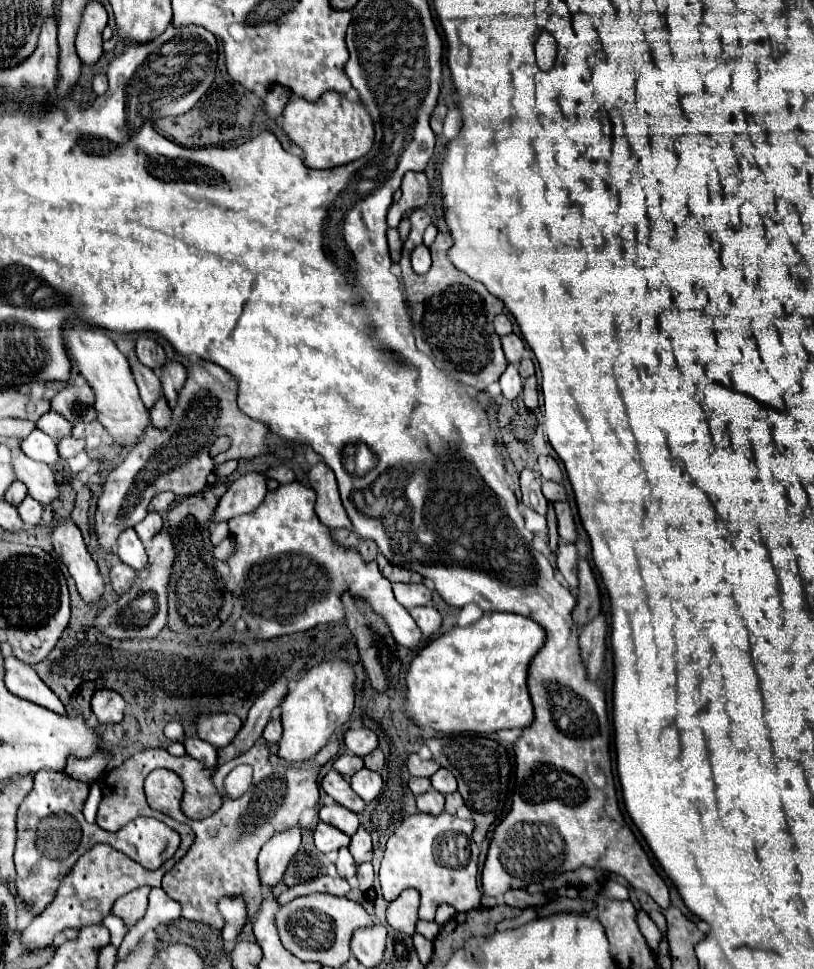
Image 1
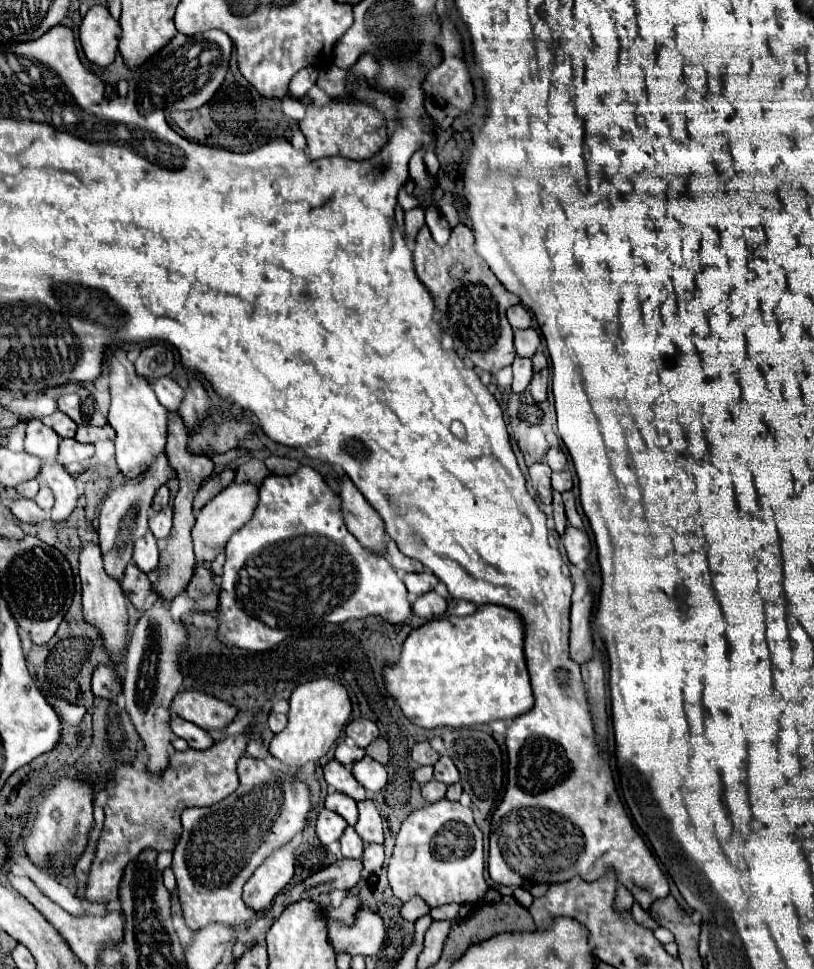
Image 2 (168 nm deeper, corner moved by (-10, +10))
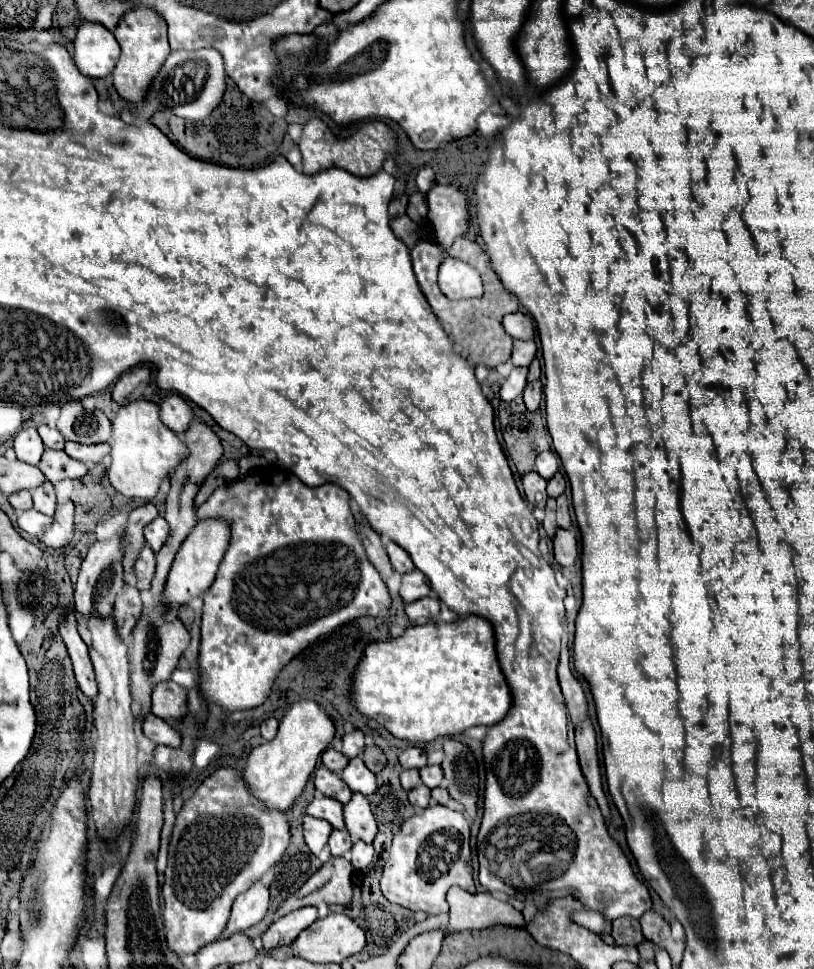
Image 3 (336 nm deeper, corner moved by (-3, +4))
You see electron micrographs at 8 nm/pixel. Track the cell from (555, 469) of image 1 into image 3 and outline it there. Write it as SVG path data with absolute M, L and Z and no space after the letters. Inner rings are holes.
M546 451L546 453L540 453L536 457L536 473L540 477L544 477L546 481L558 471L558 459L556 459L556 453L552 451Z

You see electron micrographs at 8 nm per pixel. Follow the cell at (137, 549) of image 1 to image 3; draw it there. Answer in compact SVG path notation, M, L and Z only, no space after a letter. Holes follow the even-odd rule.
M146 545L134 565L134 573L136 573L136 589L144 591L144 589L150 589L150 583L154 579L154 567L156 567L156 555L154 551Z

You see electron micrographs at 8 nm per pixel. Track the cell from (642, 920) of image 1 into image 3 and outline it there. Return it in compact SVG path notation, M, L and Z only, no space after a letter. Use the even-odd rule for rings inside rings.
M632 917L616 919L612 923L612 937L616 945L638 945L638 941L644 939L638 919L632 919Z

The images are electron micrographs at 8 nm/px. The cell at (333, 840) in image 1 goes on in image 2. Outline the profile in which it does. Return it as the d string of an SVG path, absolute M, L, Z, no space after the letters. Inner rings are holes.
M323 809L323 811L319 813L317 825L315 825L317 837L319 837L319 841L321 841L323 845L329 845L329 843L337 841L337 839L343 835L345 827L347 827L347 821L345 821L339 813L329 811L329 809Z

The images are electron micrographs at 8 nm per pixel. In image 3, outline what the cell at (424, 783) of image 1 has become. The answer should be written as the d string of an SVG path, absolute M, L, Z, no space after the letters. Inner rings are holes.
M406 769L406 771L402 771L402 773L400 773L400 785L404 787L404 791L414 789L418 783L420 783L418 769Z

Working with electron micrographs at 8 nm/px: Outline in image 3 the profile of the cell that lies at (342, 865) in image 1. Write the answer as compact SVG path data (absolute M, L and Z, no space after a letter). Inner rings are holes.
M334 829L332 835L330 835L330 839L328 839L328 847L330 847L330 851L332 851L334 857L340 857L340 855L348 853L348 849L352 847L348 831L346 829L342 829L342 831Z

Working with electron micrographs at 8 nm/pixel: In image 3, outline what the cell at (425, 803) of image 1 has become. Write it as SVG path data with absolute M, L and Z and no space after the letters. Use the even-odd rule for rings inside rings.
M418 785L412 791L408 791L408 801L416 807L416 809L426 809L432 799L430 799L430 789L426 785Z

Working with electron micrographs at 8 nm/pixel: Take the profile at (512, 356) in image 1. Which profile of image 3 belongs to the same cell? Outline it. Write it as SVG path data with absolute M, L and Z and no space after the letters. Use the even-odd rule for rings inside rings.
M514 341L512 349L512 363L516 367L528 367L536 357L536 343L534 341Z

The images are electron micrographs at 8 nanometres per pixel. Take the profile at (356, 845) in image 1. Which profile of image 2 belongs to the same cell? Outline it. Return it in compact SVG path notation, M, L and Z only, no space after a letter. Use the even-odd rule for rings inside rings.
M371 799L359 801L359 821L355 825L357 835L365 843L383 843L383 827L381 827L381 815Z

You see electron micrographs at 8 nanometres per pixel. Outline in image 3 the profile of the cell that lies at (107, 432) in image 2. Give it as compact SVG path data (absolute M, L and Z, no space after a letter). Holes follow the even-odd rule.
M68 441L64 451L76 461L82 461L86 465L96 465L110 453L110 445L76 445Z

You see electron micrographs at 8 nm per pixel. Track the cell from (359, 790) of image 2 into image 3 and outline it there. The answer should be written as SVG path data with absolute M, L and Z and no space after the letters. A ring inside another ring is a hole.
M324 765L316 769L316 773L314 773L314 783L316 783L316 789L318 789L320 793L324 793L326 797L338 799L340 803L348 803L350 797L352 797L350 787L348 787L336 773L332 773L330 769L324 769Z

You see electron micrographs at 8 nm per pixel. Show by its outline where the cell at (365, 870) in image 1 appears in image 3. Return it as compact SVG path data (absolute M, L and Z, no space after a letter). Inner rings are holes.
M356 841L352 845L352 851L350 853L352 853L352 865L356 869L364 869L364 867L368 867L372 863L374 847L368 845L368 843L364 843L364 841Z

